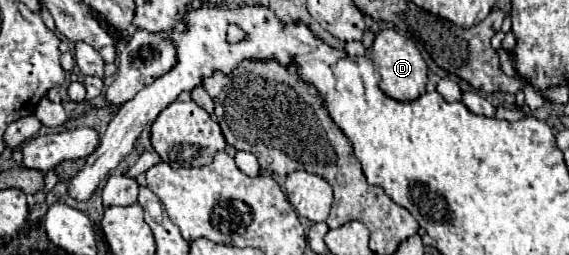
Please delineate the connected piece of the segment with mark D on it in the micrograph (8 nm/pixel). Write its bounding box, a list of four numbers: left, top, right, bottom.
[373,29,427,101]

